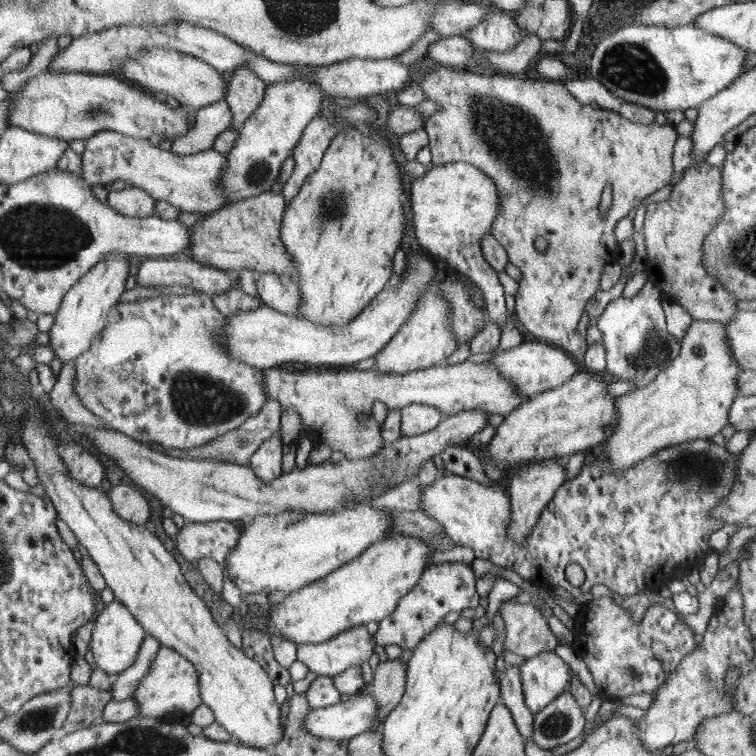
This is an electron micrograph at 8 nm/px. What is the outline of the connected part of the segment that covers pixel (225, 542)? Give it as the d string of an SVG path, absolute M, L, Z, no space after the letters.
M232 521L186 522L173 538L176 550L187 562L195 558L202 561L210 556L226 566L226 559L235 550L243 532L244 526Z

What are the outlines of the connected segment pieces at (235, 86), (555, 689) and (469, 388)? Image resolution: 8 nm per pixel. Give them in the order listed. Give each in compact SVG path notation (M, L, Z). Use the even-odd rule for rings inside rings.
M240 66L233 72L225 98L232 112L230 129L238 131L246 118L258 108L263 101L266 87L266 82L258 78L248 66Z
M554 651L527 658L519 670L522 695L533 714L541 712L558 696L571 692L573 671Z
M466 360L454 365L443 363L402 374L386 374L376 368L361 370L347 367L338 367L336 372L323 370L307 374L289 373L284 367L272 367L264 369L264 373L268 400L278 400L282 412L294 410L302 420L302 430L293 446L302 438L309 438L313 448L316 444L328 444L332 452L338 450L348 460L372 457L386 445L380 426L371 413L376 400L386 404L388 414L409 404L426 404L438 408L447 418L476 408L507 415L531 398L516 392L512 380L508 380L508 376L490 362ZM360 414L366 416L364 423L359 420Z

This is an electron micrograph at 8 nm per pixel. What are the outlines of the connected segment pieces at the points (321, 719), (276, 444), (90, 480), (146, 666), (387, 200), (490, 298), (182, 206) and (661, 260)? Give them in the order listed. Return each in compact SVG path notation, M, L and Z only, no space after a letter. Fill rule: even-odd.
M369 691L362 697L350 696L346 702L308 712L303 728L314 737L343 741L370 730L378 715L379 705Z
M281 428L272 436L272 438L262 443L260 448L252 455L250 464L255 476L259 478L263 484L269 484L276 478L279 478L282 473L282 436Z
M70 444L66 450L62 450L64 464L68 464L68 472L71 478L80 485L87 485L88 488L100 486L104 476L104 466L98 462L92 450L84 448L81 444Z
M147 635L143 640L142 650L139 652L138 658L118 676L118 681L112 687L114 700L128 700L134 695L135 690L142 683L147 673L152 668L152 659L156 655L156 651L160 649L160 642L154 636Z
M354 127L344 130L344 132L338 132L330 146L324 152L324 156L321 160L320 166L306 179L306 182L302 185L298 195L291 199L289 204L286 204L285 215L282 219L282 242L286 246L288 252L291 254L291 260L295 261L295 272L298 273L295 282L300 288L300 294L302 294L302 301L300 301L300 314L302 318L311 321L314 324L324 324L324 326L346 326L351 322L355 316L358 316L360 312L364 310L372 302L372 299L376 298L376 295L380 291L384 290L384 287L390 283L390 272L392 272L392 256L396 252L396 248L400 246L400 240L402 240L402 234L404 234L404 228L406 228L406 216L404 216L404 206L402 206L402 200L400 196L404 194L402 190L402 184L400 180L396 178L398 174L398 168L394 164L394 154L390 152L390 140L380 134L378 129L370 127L370 135L364 136L359 130Z
M458 161L455 163L444 163L442 165L430 167L422 175L415 178L410 184L411 195L411 226L414 228L414 236L421 247L426 248L428 252L444 261L446 266L454 268L462 276L468 278L481 288L486 300L487 319L492 320L500 331L506 328L508 322L508 306L504 300L504 288L498 280L496 270L491 268L483 256L482 241L484 236L490 236L491 228L494 227L495 220L499 215L499 204L502 204L499 196L499 188L496 182L492 180L482 169L475 165Z
M100 131L86 140L86 149L82 158L81 176L92 186L102 184L109 186L116 180L124 180L127 186L144 189L146 193L156 198L158 202L165 201L178 211L188 213L212 213L221 211L230 202L224 194L220 194L220 174L224 174L227 157L224 153L208 149L193 155L176 155L172 150L163 150L155 140L141 139L114 131Z
M705 159L698 166L684 170L678 184L672 186L668 200L647 206L643 231L648 255L644 261L644 272L665 297L684 306L693 320L726 324L738 312L738 298L728 292L718 278L711 276L702 258L705 250L703 241L711 235L719 223L719 216L724 213L721 190L721 168L714 168Z

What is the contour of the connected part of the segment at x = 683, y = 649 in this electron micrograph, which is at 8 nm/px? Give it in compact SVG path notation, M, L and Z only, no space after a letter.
M606 595L592 599L574 619L571 647L576 656L582 657L588 670L592 670L596 687L604 698L658 692L676 667L700 646L696 632L663 605L648 606L643 616L635 622L618 599Z

